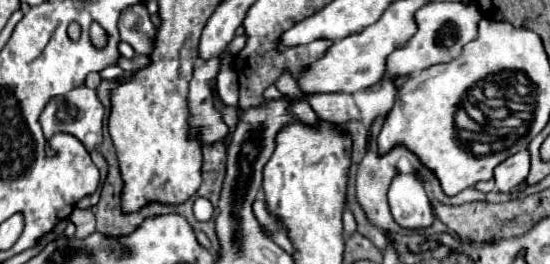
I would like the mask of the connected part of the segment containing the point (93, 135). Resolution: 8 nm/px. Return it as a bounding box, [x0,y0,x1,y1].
[59,85,103,151]

